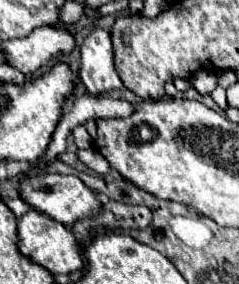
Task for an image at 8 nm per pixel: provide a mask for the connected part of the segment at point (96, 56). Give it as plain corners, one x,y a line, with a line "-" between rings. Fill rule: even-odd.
95,27
81,43
81,69
79,77
91,95
119,89
123,83
113,67
111,35
103,27

